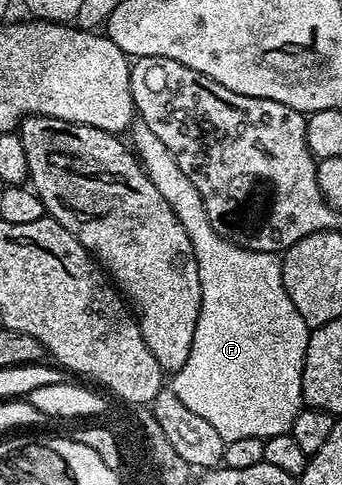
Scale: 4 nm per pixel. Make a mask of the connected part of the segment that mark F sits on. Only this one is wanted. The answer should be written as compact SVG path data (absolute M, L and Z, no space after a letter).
M139 119L133 120L131 133L131 148L140 158L150 183L158 187L162 199L166 199L174 215L178 215L178 223L186 227L186 235L190 235L190 243L194 243L194 255L198 259L198 279L202 287L198 327L194 331L190 359L182 363L179 371L171 374L170 388L186 407L216 427L224 442L255 437L267 439L291 433L294 419L298 419L304 405L302 367L306 359L310 327L306 319L298 315L298 307L294 307L290 295L286 295L286 287L282 283L281 258L275 253L244 249L218 235L210 223L210 215L206 215L198 187L186 179L182 167L178 167L178 159L170 155L170 147L166 147L166 143L162 143L162 139L158 139L158 135L154 135L154 131L150 131L150 127L146 127L146 123Z

